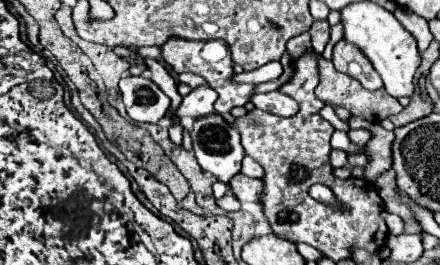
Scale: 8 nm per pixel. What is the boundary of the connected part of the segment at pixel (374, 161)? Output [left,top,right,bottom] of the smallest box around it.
[349,116,395,184]

